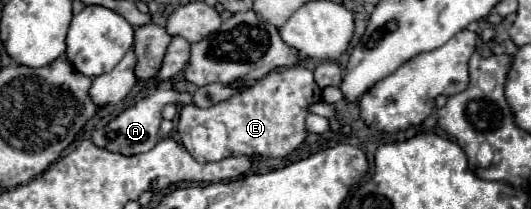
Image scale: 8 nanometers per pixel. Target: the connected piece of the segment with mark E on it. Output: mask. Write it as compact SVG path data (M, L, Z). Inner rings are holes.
M305 66L285 68L285 70L273 70L265 78L257 80L251 88L247 88L241 94L231 96L225 102L219 102L211 108L197 108L195 104L183 106L179 114L179 142L187 148L187 152L197 162L219 162L227 156L265 156L265 158L281 158L291 154L307 136L305 132L305 118L307 118L307 106L311 102L321 100L321 90L317 88L313 80L313 72Z

